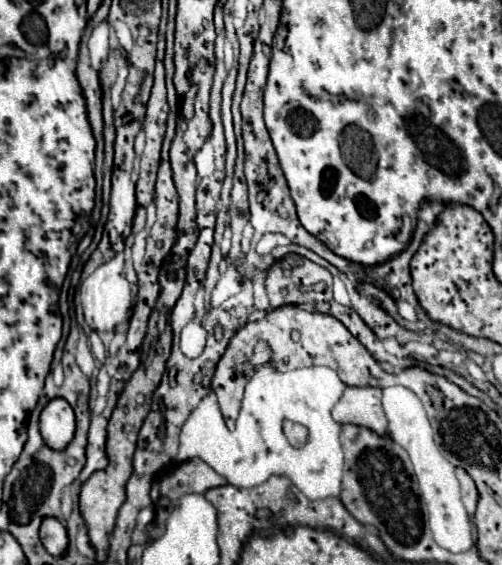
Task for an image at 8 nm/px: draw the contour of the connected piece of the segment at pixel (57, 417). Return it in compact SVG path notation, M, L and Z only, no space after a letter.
M52 398L40 414L40 434L54 450L66 448L74 438L76 420L74 410L64 398Z

